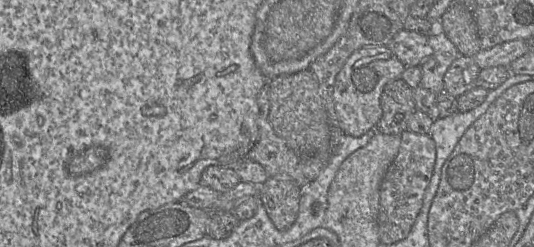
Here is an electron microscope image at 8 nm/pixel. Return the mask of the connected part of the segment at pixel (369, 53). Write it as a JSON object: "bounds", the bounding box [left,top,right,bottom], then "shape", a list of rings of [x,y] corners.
{"bounds":[333,46,406,137],"shape":[[[387,46],[364,47],[355,51],[337,74],[333,100],[345,135],[360,137],[375,129],[382,116],[380,97],[386,84],[401,78],[406,66]]]}

